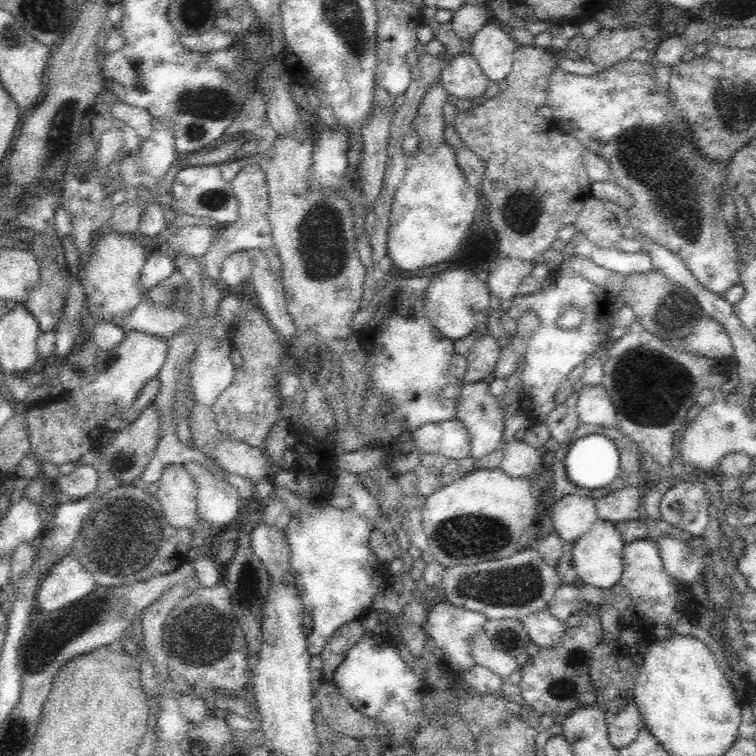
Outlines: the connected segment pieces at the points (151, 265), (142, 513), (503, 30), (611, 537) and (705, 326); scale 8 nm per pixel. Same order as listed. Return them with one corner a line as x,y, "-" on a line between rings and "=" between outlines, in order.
165,248
150,251
150,256
140,274
139,285
141,290
150,290
156,284
160,284
160,282
169,278
175,269
173,255
169,255
=
123,484
108,494
86,499
91,499
90,510
68,553
94,575
98,587
122,586
168,574
188,558
193,531
170,526
157,496
146,493
143,485
=
491,19
476,32
467,47
486,78
498,82
510,74
519,44
510,37
508,28
=
596,518
590,530
573,542
571,559
577,577
584,585
590,584
603,589
614,586
620,580
623,569
624,545
625,542
621,539
621,534
616,530
614,523
=
705,316
697,322
693,332
682,339
682,347
706,358
732,357
734,354
731,339
721,324

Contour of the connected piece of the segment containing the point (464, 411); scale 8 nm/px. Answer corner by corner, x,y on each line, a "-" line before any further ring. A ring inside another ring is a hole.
484,381
466,382
457,398
455,419
462,422
470,437
470,456
482,458
496,450
504,434
503,411
498,408
496,397
489,391
489,384

